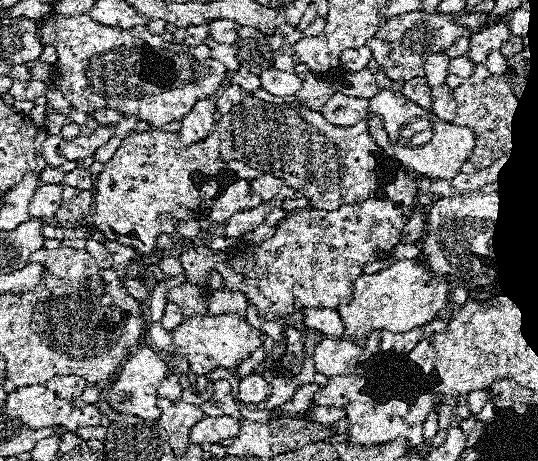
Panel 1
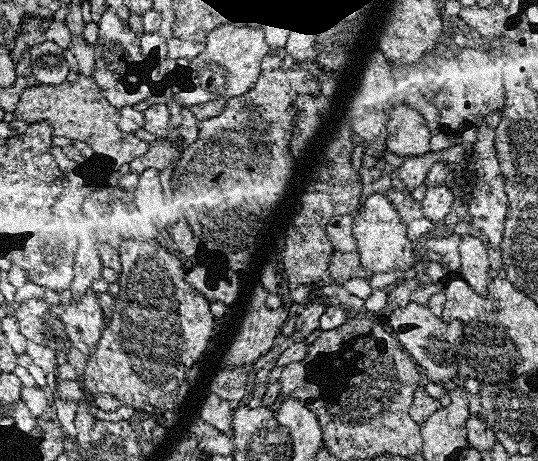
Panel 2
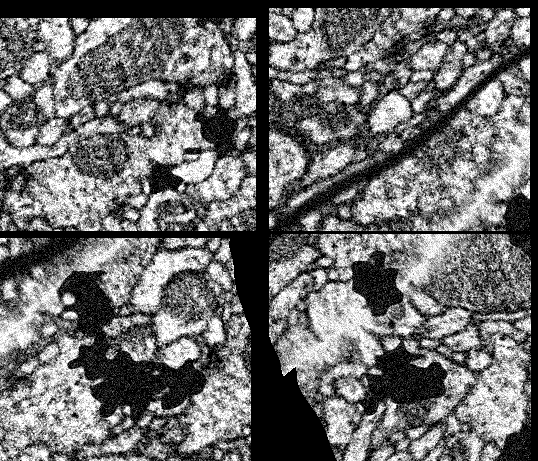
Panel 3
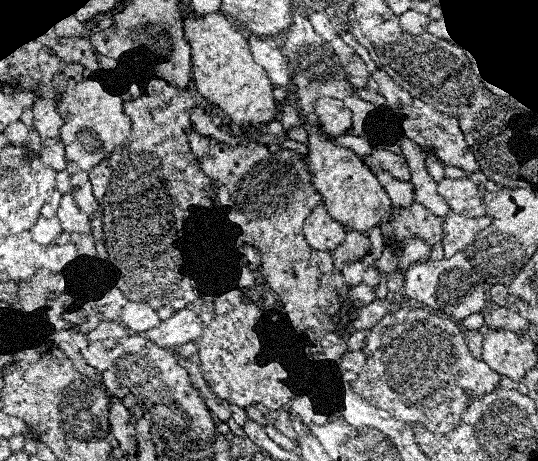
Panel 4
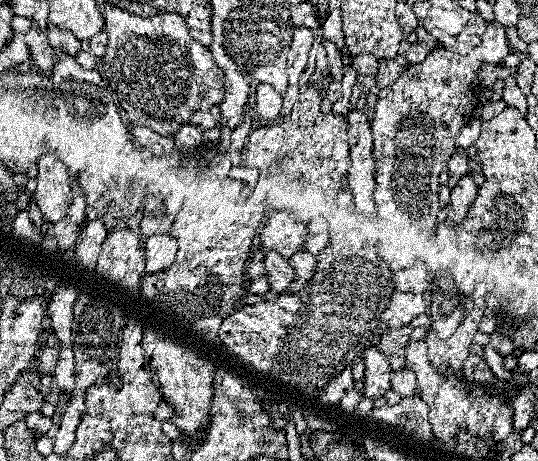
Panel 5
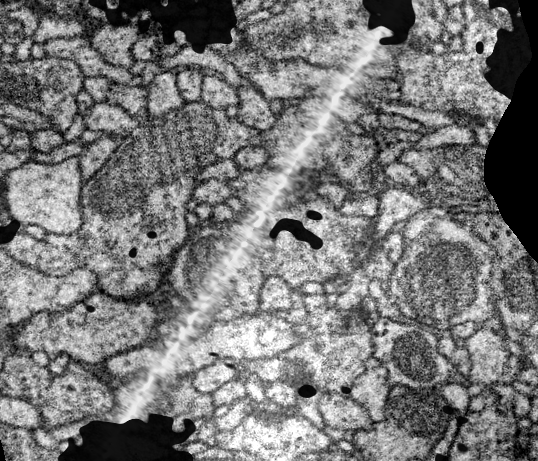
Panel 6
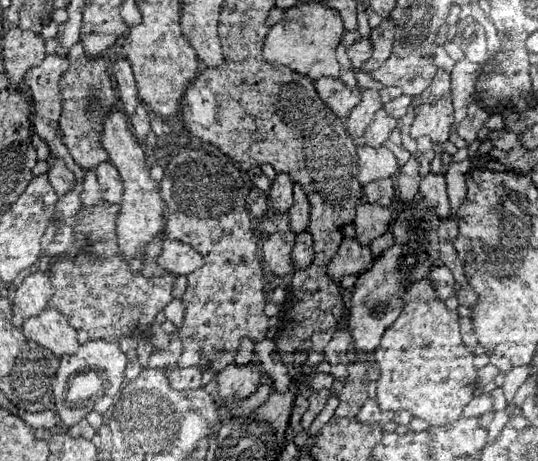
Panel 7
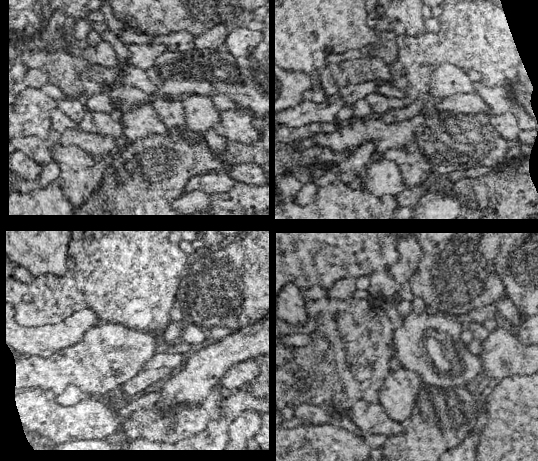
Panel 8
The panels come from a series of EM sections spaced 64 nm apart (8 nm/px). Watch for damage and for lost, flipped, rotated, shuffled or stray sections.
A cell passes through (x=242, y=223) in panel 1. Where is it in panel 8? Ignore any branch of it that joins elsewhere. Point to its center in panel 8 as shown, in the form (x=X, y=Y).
(x=191, y=202)

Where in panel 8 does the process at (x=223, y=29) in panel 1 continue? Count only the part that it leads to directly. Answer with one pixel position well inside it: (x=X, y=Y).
(x=142, y=56)

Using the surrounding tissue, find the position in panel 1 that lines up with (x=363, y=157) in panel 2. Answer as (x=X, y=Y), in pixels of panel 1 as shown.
(x=306, y=320)

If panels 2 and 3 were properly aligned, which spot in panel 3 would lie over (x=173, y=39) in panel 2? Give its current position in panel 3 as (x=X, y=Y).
(x=365, y=362)

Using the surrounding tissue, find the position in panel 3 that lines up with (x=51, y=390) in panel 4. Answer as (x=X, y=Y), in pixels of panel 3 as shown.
(x=78, y=181)

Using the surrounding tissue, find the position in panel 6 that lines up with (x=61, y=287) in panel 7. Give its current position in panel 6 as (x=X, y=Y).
(x=330, y=387)

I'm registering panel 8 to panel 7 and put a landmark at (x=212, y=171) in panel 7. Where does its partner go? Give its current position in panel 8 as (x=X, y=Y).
(x=197, y=286)

